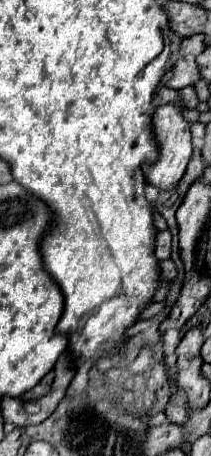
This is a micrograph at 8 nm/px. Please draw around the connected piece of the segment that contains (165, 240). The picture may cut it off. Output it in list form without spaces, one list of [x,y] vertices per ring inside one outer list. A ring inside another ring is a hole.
[[[159,231],[159,233],[157,233],[155,257],[161,259],[161,261],[171,257],[171,233],[169,233],[169,231]]]

